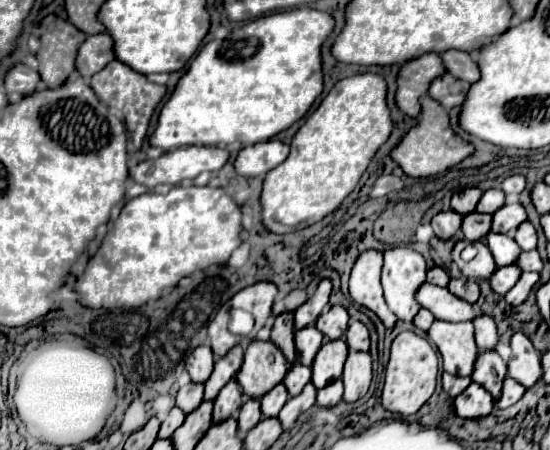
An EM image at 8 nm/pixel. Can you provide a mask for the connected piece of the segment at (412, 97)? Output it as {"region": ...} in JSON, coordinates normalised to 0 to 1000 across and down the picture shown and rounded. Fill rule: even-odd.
{"region":[[[784,118],[769,122],[755,136],[744,136],[733,144],[725,162],[725,202],[722,202],[722,233],[729,247],[736,247],[747,260],[765,256],[765,216],[780,207],[784,180],[791,180],[798,167],[809,167],[813,153],[805,144],[802,122]]]}

